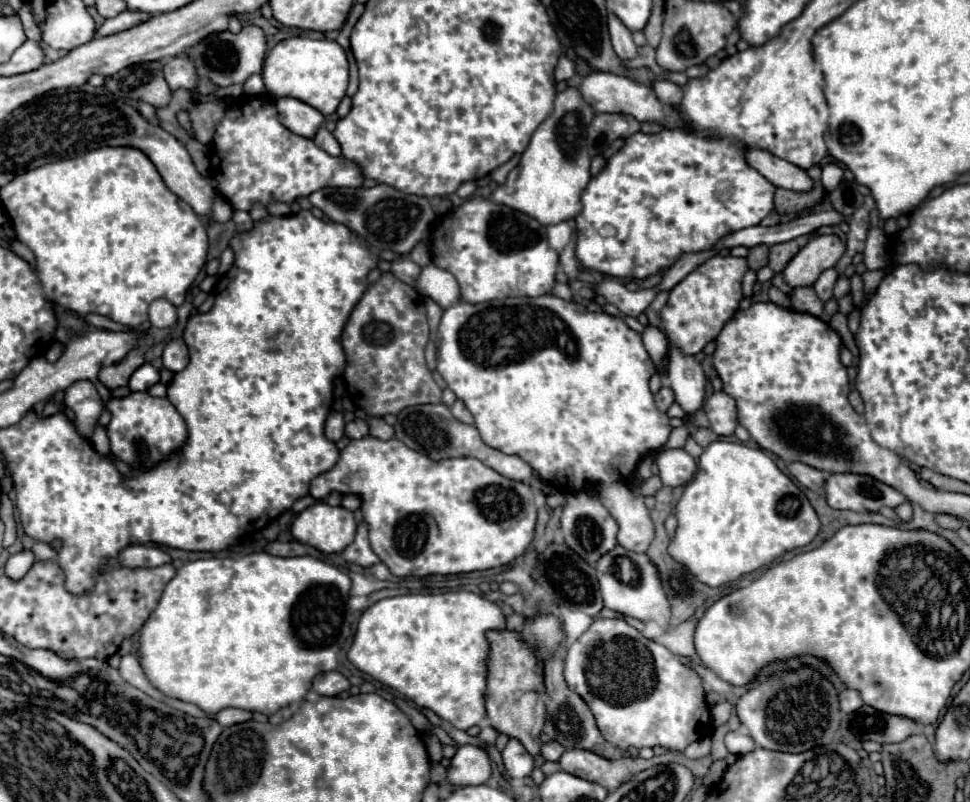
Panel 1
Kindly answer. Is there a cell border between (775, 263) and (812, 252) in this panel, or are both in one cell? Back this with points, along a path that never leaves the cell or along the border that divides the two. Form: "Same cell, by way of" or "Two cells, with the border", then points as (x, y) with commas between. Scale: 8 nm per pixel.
Two cells, with the border (782, 273), (789, 264), (789, 261), (792, 261), (793, 257), (814, 238)

